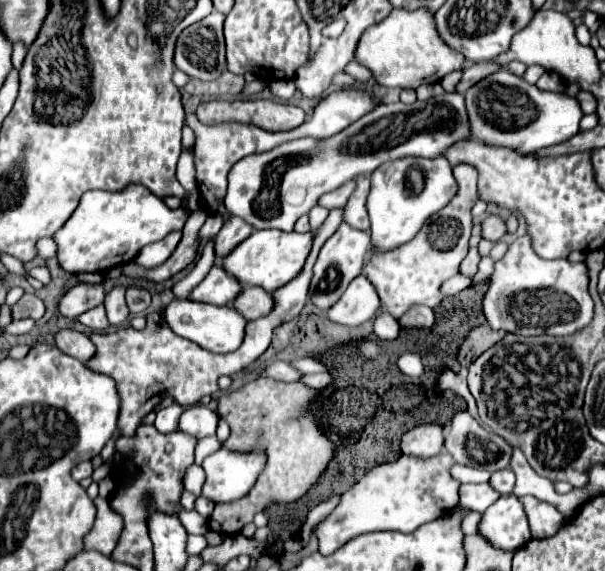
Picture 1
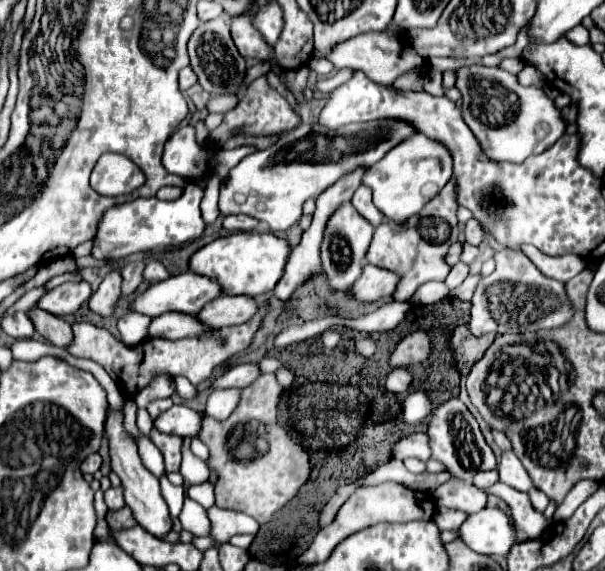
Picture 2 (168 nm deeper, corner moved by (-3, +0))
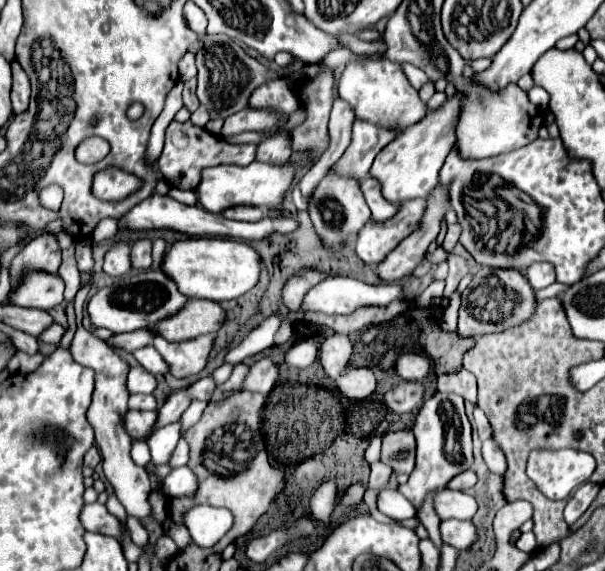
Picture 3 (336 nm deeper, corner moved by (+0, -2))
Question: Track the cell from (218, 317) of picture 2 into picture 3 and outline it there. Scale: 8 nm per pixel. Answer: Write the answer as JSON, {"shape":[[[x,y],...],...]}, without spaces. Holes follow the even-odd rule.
{"shape":[[[189,299],[175,315],[155,323],[151,331],[171,343],[215,333],[225,319],[225,311],[207,299]]]}

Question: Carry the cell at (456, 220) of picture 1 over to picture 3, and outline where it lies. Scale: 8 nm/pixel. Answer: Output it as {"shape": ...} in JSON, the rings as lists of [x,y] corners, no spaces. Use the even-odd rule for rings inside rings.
{"shape":[[[411,199],[405,201],[403,207],[395,217],[389,221],[367,221],[365,227],[357,235],[357,255],[365,263],[379,265],[393,247],[399,245],[401,239],[405,239],[419,223],[425,211],[425,199]]]}

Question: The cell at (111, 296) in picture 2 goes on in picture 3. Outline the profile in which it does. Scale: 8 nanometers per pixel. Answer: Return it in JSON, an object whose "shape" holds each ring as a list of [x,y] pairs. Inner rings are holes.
{"shape":[[[129,241],[115,243],[105,253],[103,271],[111,277],[125,277],[131,273],[131,243]]]}

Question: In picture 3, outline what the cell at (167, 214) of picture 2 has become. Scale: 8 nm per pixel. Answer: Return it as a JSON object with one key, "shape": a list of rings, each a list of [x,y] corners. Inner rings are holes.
{"shape":[[[153,193],[151,197],[143,199],[143,203],[135,205],[127,215],[121,217],[121,227],[129,227],[129,229],[175,229],[181,233],[187,233],[191,237],[231,237],[231,239],[241,239],[241,241],[255,241],[255,239],[265,239],[271,233],[291,233],[299,227],[297,219],[287,217],[287,215],[277,215],[277,217],[265,217],[257,223],[245,223],[245,221],[231,221],[225,219],[219,213],[211,213],[205,211],[197,205],[183,205],[171,197],[165,195],[157,195]]]}

